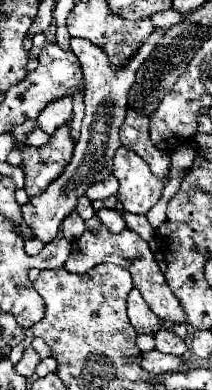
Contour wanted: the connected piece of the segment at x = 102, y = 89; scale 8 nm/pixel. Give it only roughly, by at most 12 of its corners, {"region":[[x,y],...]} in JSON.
{"region":[[163,29],[123,69],[71,39],[87,81],[69,165],[21,207],[49,243],[87,187],[111,175],[127,89]]}

